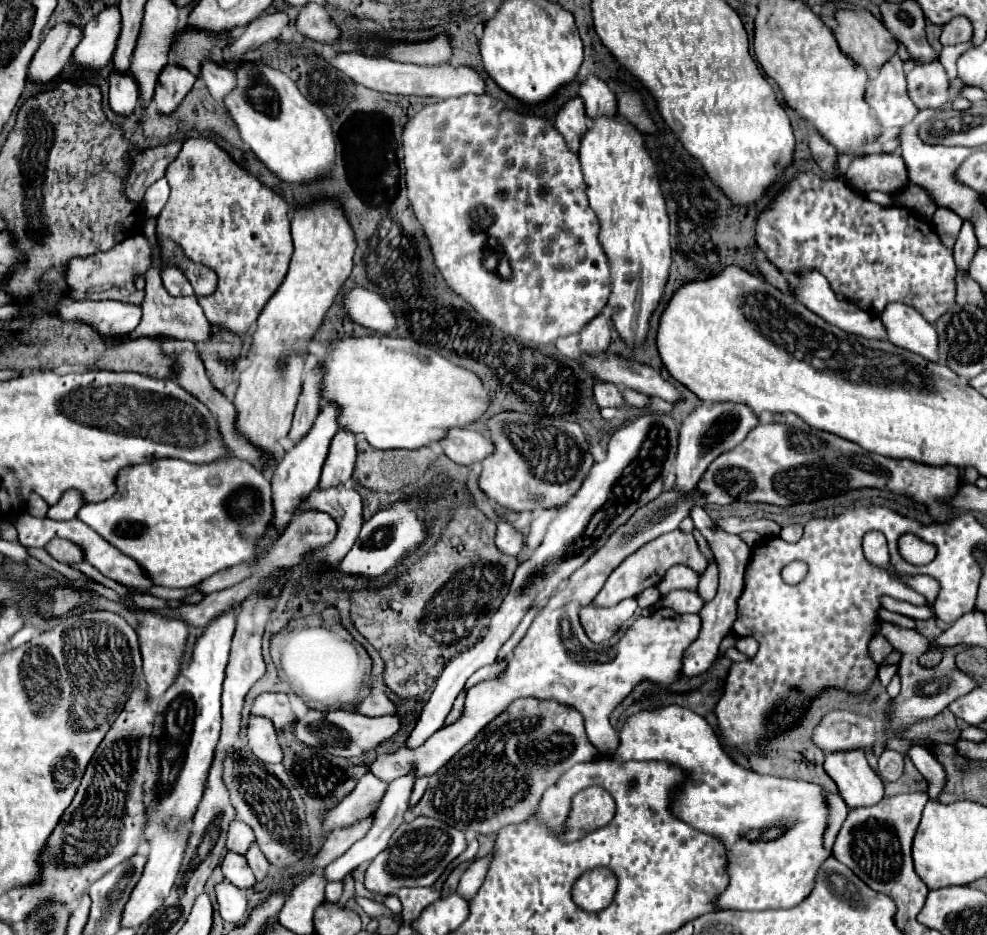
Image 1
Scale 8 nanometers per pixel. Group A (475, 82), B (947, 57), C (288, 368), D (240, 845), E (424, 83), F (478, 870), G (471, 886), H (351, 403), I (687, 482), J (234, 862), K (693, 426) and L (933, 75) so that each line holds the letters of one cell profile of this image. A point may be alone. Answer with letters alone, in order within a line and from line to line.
A E
B
C
D
F G
H
I K
J
L

